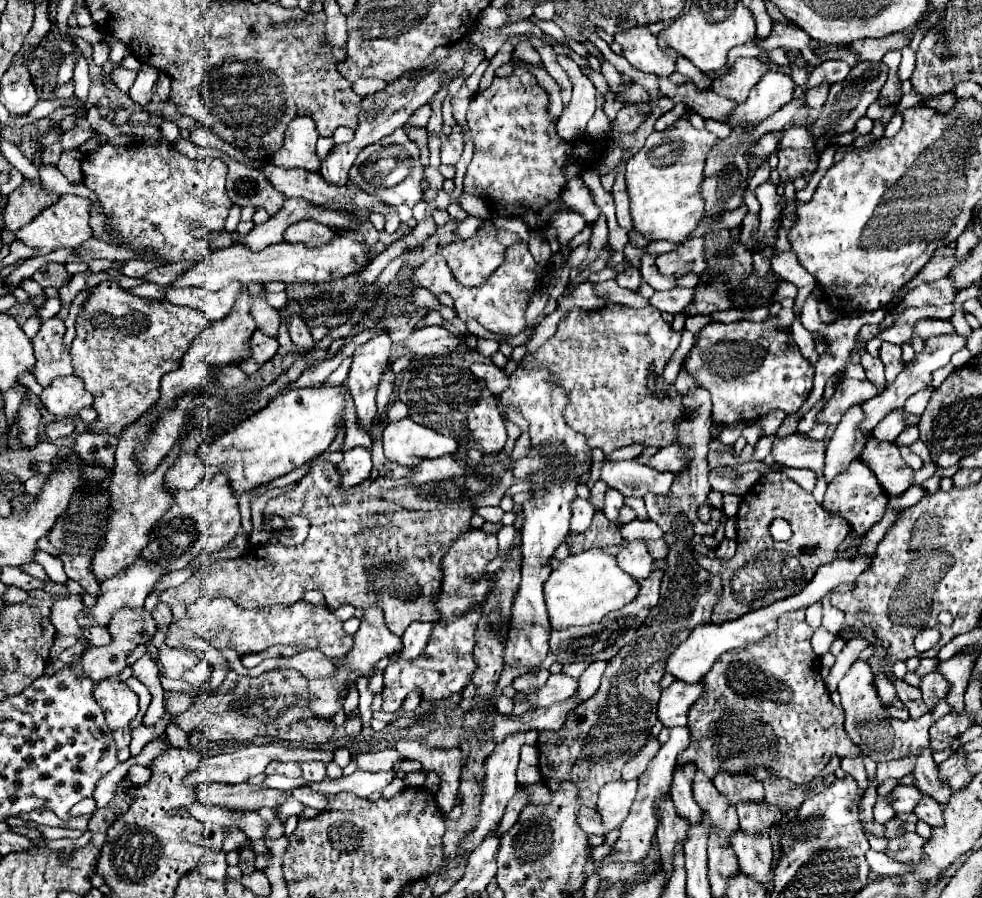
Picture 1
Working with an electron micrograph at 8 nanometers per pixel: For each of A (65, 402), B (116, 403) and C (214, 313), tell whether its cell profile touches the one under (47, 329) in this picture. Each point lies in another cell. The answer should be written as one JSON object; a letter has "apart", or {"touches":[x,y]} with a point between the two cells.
{"A":{"touches":[56,378]},"B":{"touches":[70,361]},"C":"apart"}

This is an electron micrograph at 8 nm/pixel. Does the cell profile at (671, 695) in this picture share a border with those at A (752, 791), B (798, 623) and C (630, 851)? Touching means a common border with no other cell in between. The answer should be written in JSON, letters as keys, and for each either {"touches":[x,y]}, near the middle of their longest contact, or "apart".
{"A":"apart","B":{"touches":[695,701]},"C":{"touches":[678,725]}}

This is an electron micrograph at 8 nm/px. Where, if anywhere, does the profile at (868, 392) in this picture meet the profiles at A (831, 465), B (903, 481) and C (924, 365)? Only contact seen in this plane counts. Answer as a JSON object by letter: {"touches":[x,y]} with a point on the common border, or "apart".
{"A":{"touches":[846,412]},"B":"apart","C":{"touches":[871,397]}}

